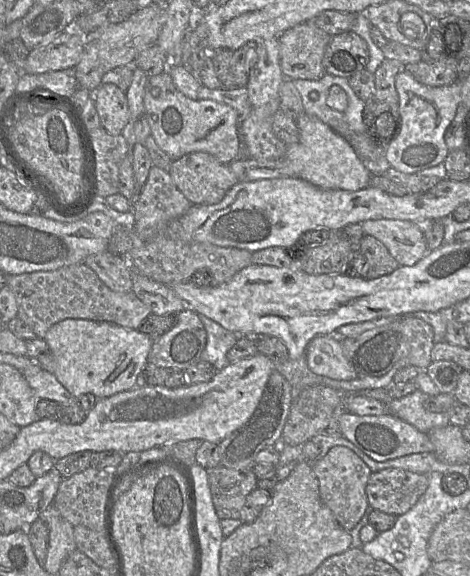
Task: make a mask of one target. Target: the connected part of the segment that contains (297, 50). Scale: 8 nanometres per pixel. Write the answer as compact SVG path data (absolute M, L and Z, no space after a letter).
M312 21L282 33L279 38L279 57L284 77L292 80L321 79L325 74L322 61L331 37Z

